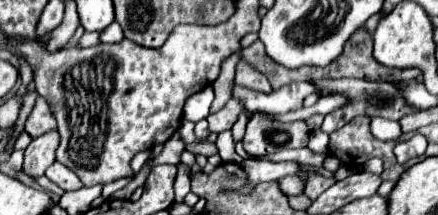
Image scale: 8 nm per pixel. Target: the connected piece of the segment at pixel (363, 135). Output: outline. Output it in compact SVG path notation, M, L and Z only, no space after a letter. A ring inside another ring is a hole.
M356 117L342 129L330 135L330 153L350 167L362 167L368 159L380 157L386 163L386 179L398 181L404 167L396 161L392 149L394 141L380 141L370 133L370 119Z

